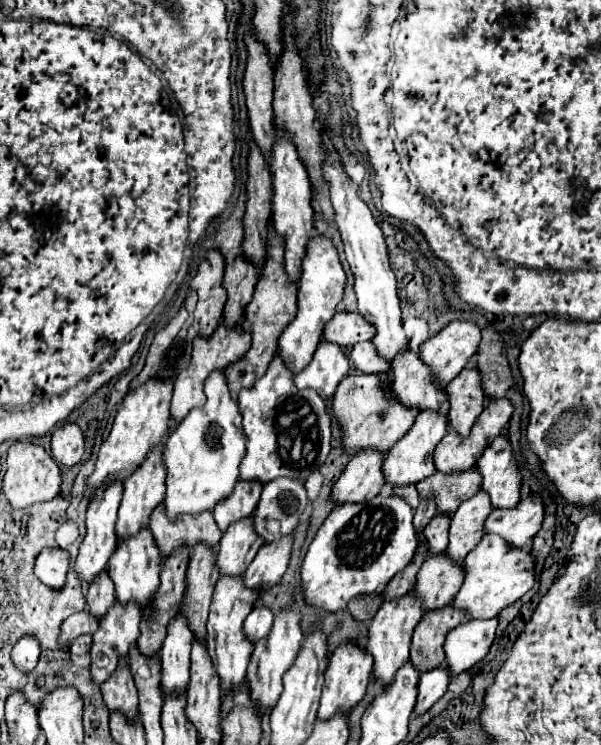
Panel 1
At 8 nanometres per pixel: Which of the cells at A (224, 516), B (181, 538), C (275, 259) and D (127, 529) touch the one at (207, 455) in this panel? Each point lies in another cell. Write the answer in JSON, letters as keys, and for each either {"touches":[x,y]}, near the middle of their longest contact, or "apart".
{"A":{"touches":[227,497]},"B":{"touches":[183,515]},"C":{"touches":[228,388]},"D":{"touches":[166,472]}}

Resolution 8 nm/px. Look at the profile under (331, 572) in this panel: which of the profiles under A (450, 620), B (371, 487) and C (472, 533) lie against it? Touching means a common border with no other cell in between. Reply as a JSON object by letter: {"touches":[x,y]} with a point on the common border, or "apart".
{"A":"apart","B":{"touches":[358,502]},"C":"apart"}

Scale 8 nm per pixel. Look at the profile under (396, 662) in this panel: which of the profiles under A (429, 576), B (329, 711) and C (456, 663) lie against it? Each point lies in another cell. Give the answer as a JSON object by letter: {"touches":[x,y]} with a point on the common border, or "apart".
{"A":{"touches":[419,600]},"B":{"touches":[372,660]},"C":"apart"}

